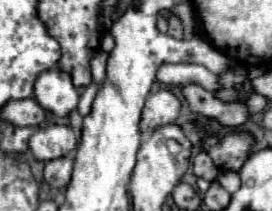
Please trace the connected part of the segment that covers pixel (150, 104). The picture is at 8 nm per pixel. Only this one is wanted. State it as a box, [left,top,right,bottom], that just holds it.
[140,89,180,133]

